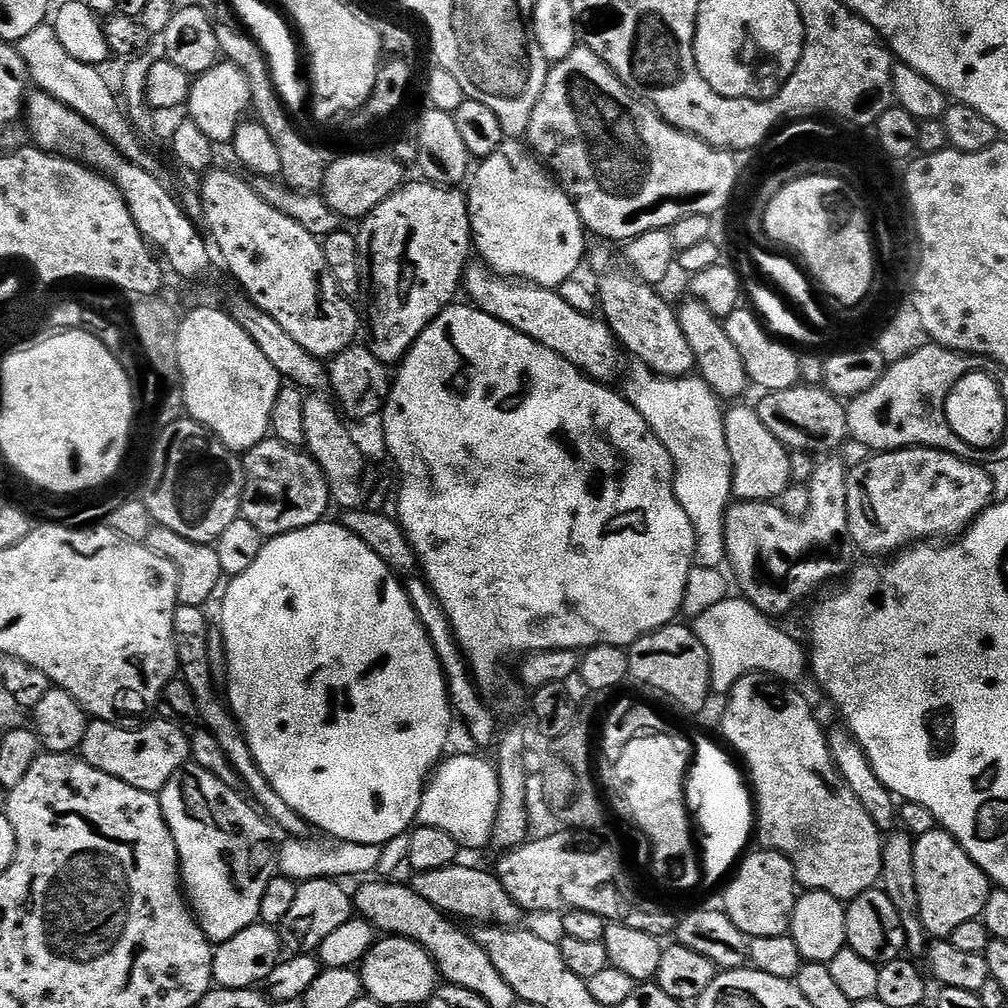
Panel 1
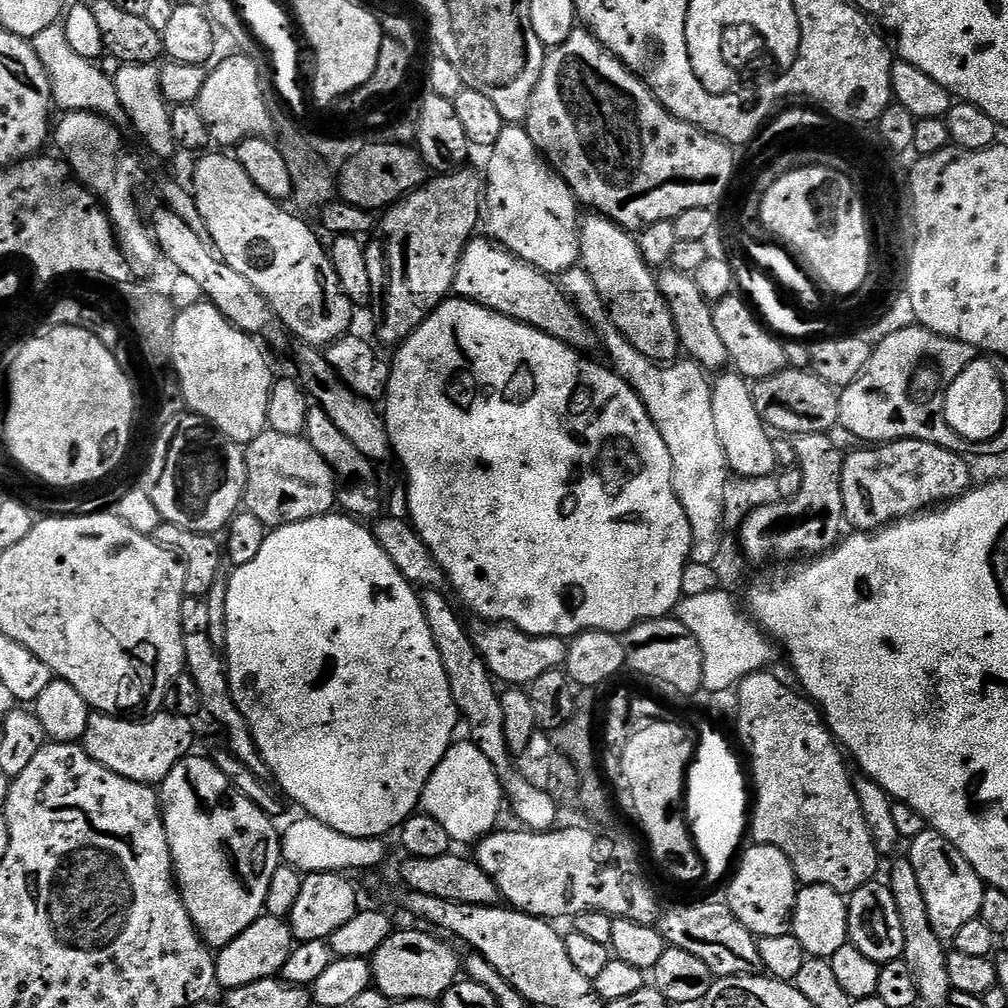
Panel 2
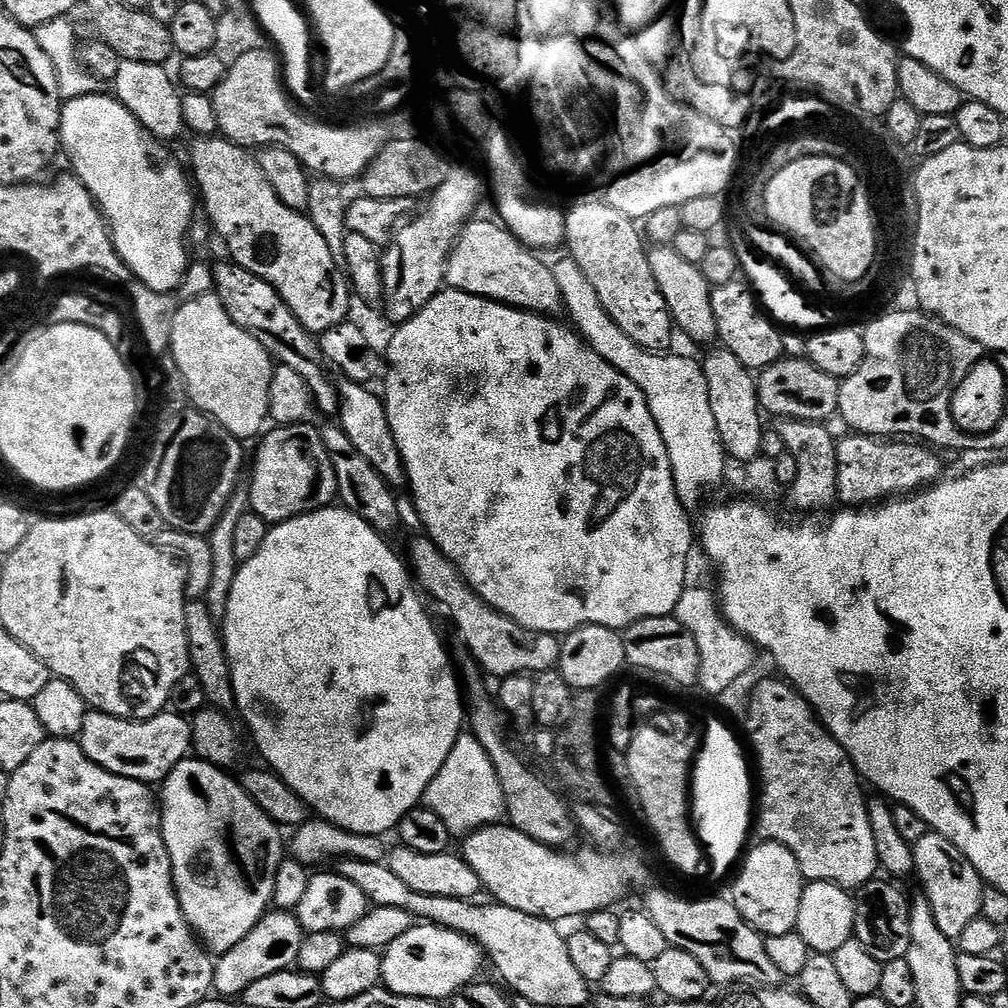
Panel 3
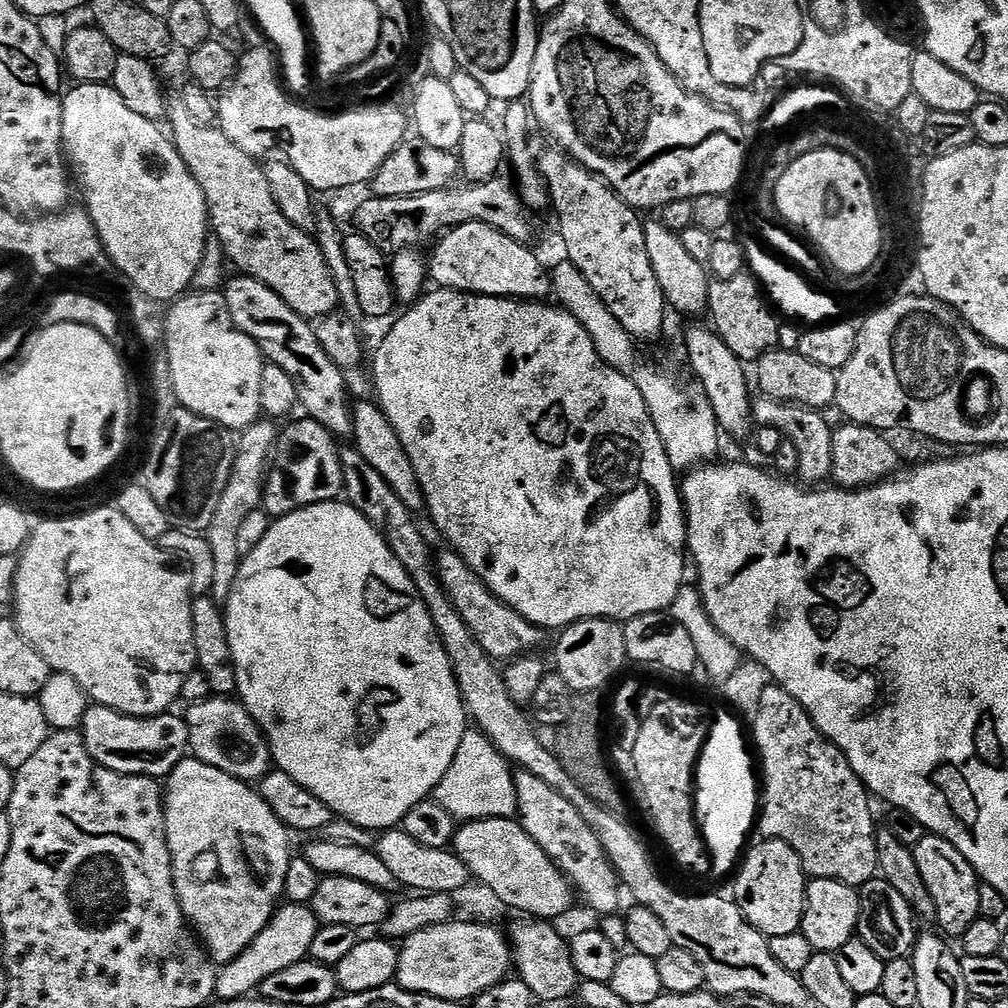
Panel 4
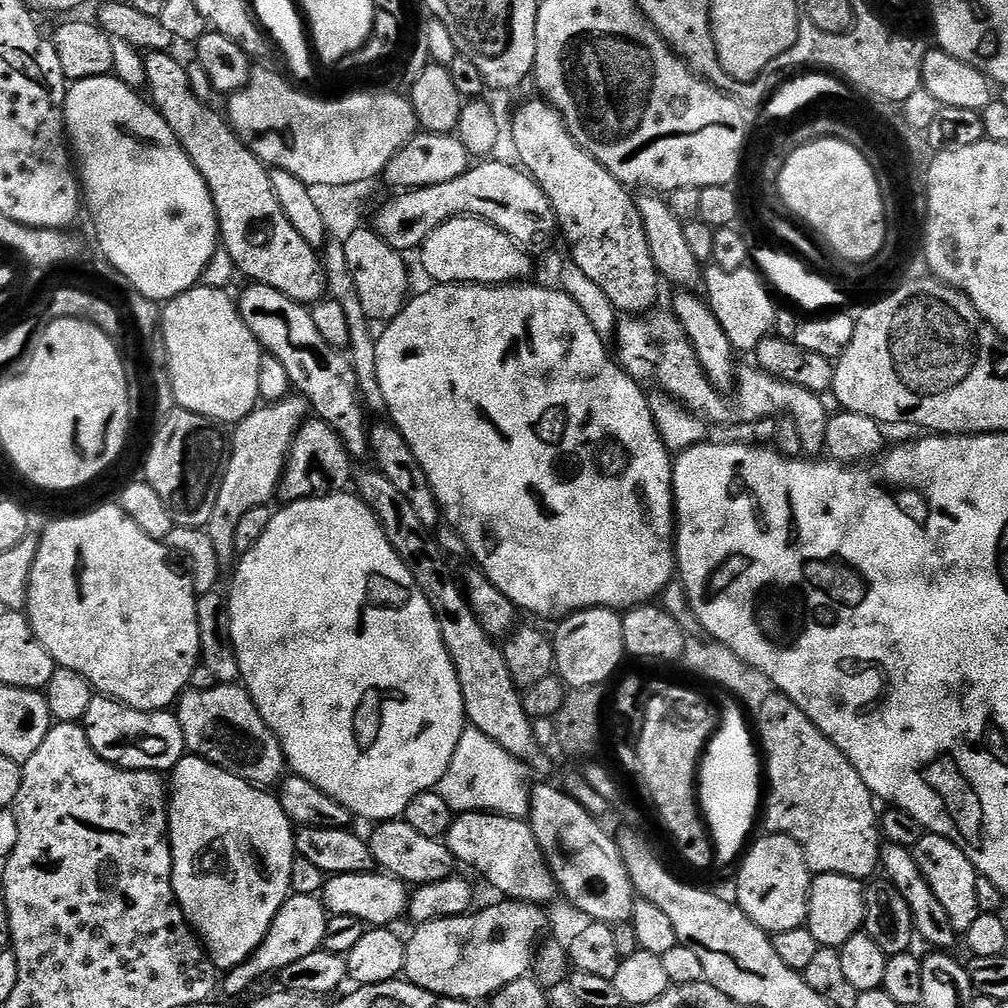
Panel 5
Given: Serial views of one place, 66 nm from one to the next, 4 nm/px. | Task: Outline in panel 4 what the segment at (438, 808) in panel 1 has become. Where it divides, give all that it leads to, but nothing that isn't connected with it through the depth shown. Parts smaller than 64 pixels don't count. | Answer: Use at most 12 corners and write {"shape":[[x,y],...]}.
{"shape":[[465,732],[434,799],[460,822],[516,816],[513,769]]}

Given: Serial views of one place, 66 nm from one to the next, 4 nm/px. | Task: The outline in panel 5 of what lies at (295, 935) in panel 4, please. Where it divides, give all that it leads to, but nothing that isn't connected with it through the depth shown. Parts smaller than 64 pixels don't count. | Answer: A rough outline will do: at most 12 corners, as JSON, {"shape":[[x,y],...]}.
{"shape":[[289,895],[246,963],[223,977],[255,980],[321,951],[329,919],[316,896]]}

